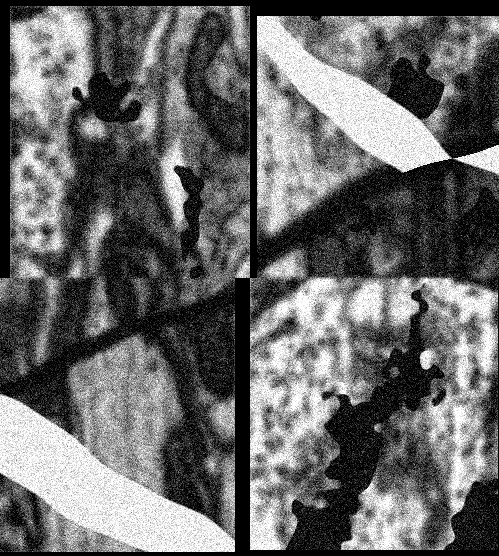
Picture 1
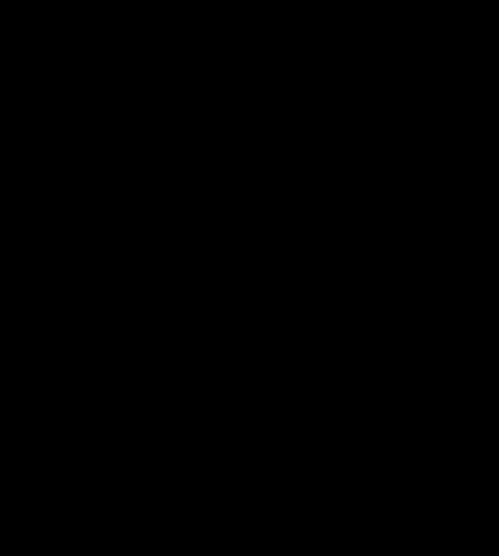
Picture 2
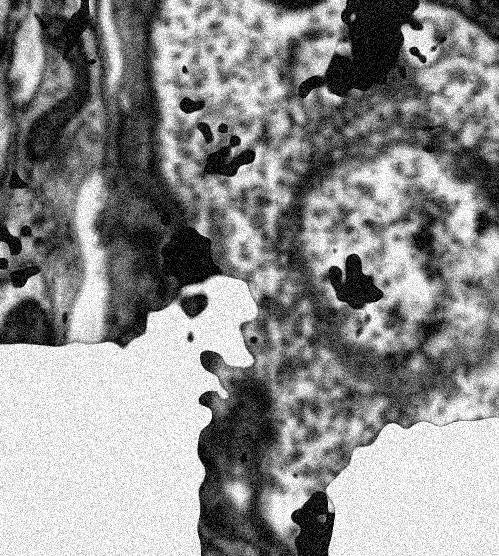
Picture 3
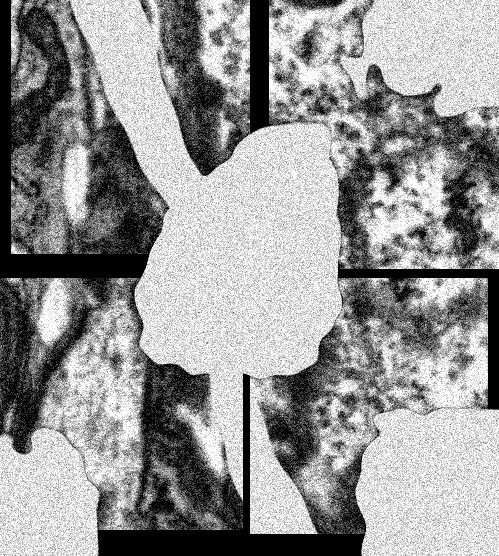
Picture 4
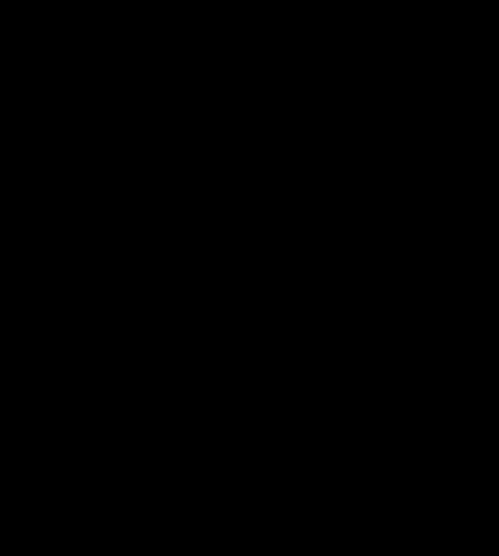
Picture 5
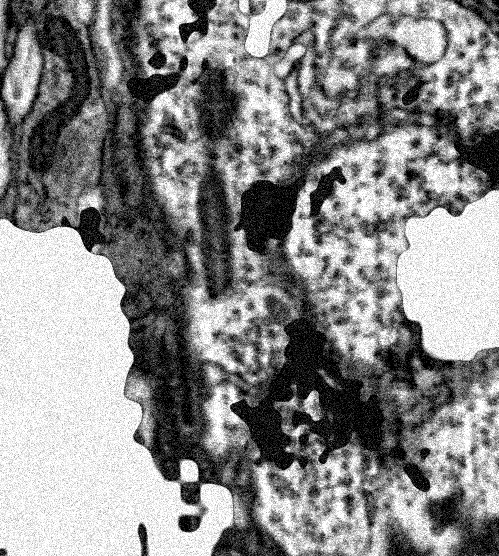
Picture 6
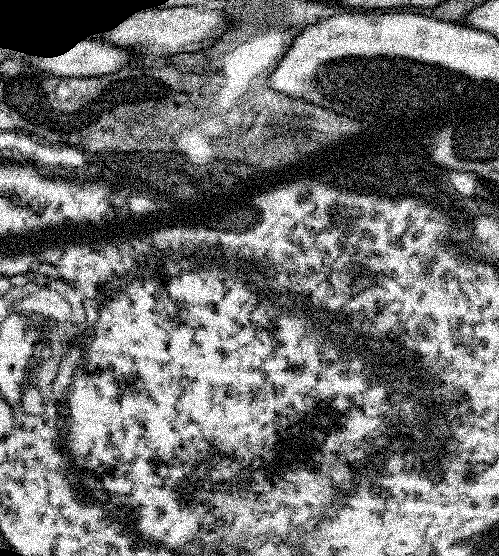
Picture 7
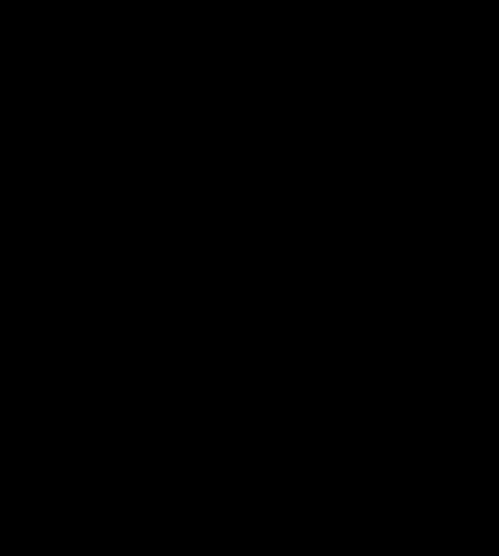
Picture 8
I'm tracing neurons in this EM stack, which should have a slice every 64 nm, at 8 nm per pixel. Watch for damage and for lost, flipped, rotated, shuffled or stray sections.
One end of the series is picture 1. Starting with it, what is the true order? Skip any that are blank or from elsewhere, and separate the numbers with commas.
1, 4, 3, 6, 7

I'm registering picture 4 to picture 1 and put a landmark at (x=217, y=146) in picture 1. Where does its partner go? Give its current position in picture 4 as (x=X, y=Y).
(x=36, y=130)

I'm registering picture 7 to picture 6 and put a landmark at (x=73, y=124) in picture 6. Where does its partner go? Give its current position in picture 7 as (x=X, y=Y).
(x=110, y=120)

